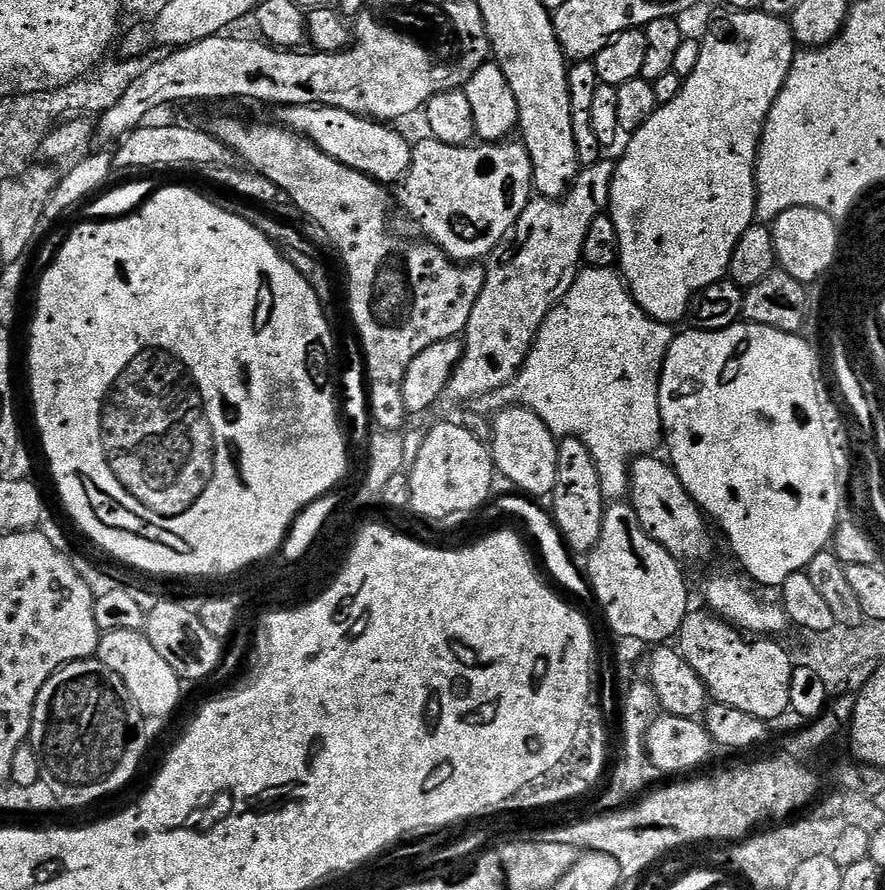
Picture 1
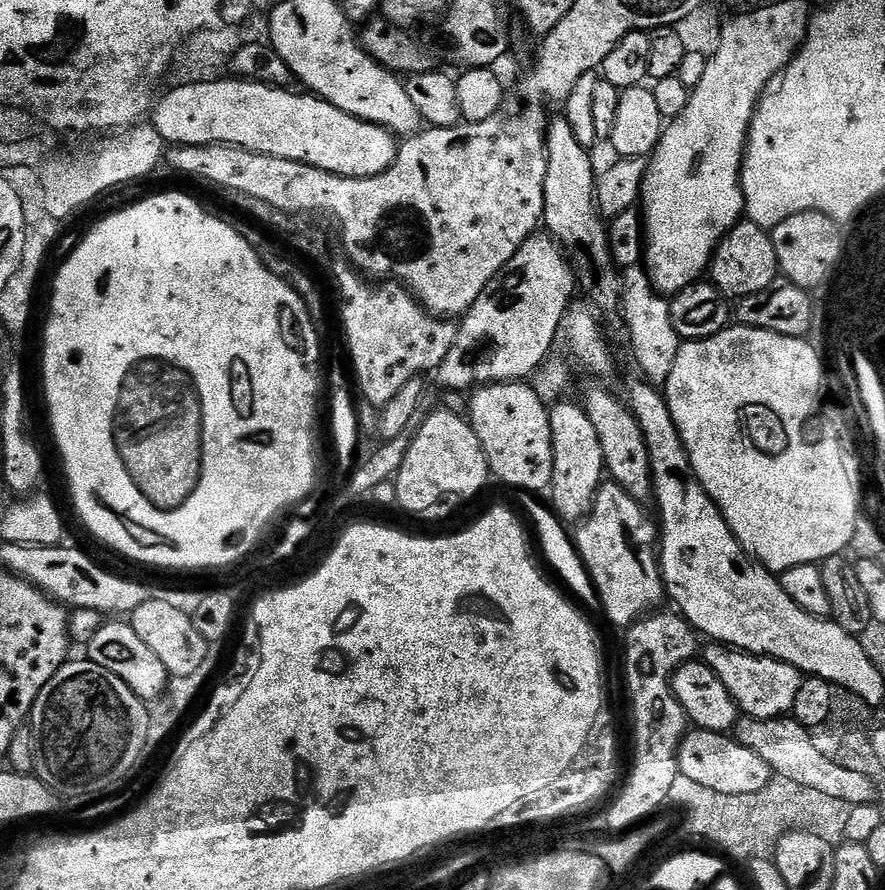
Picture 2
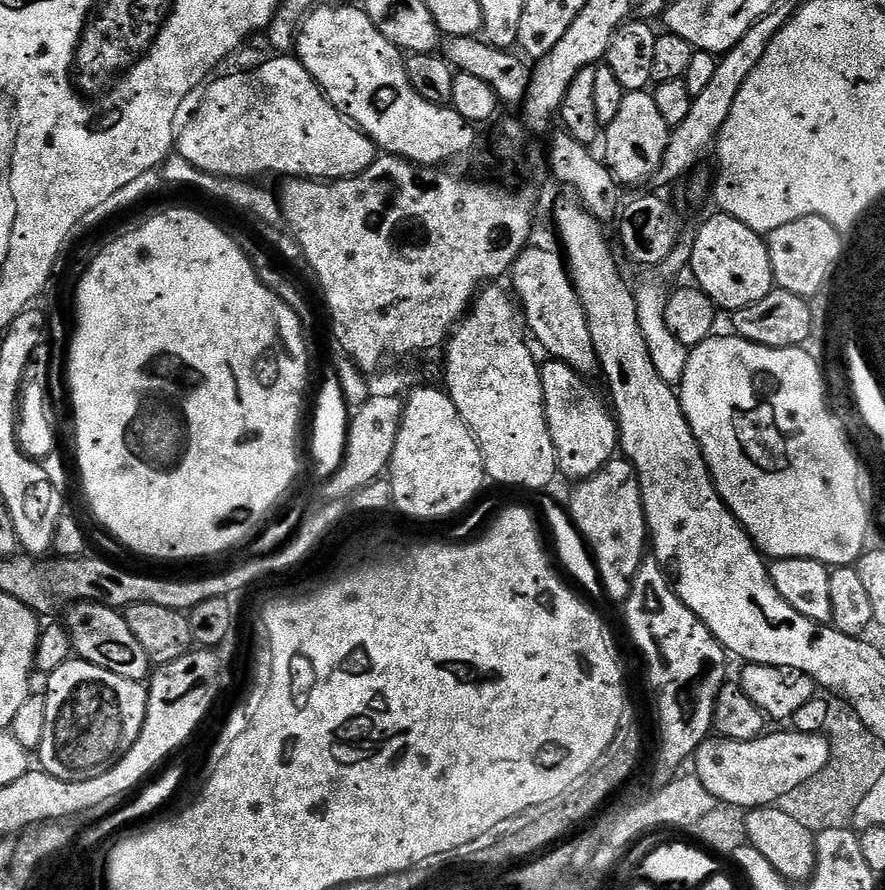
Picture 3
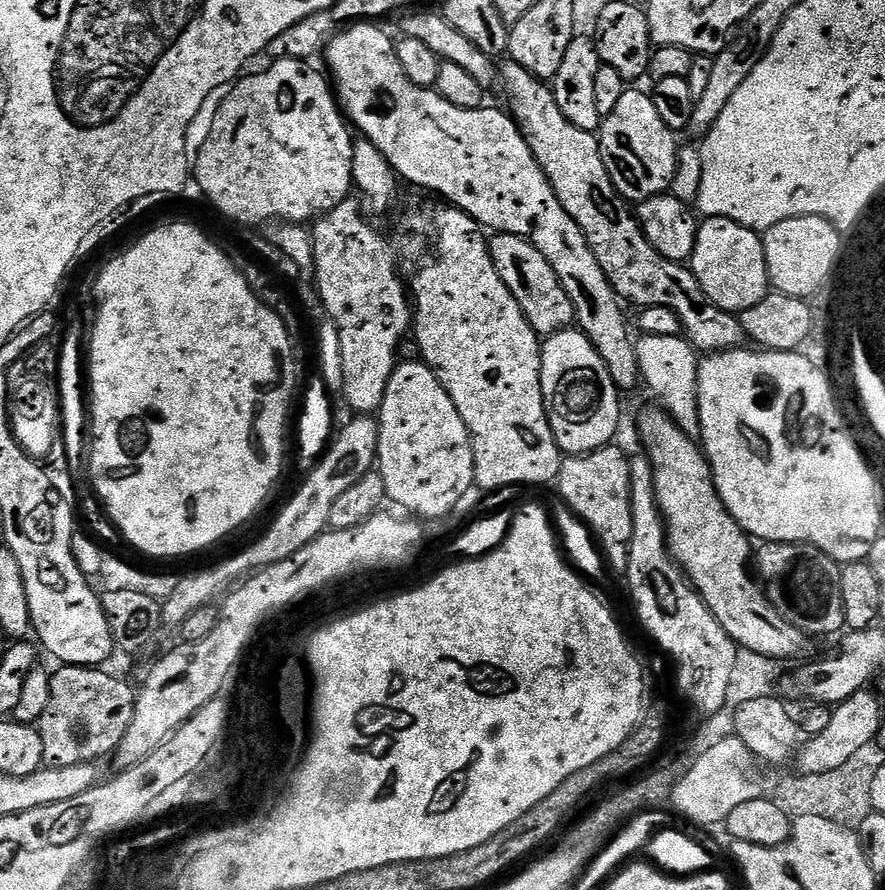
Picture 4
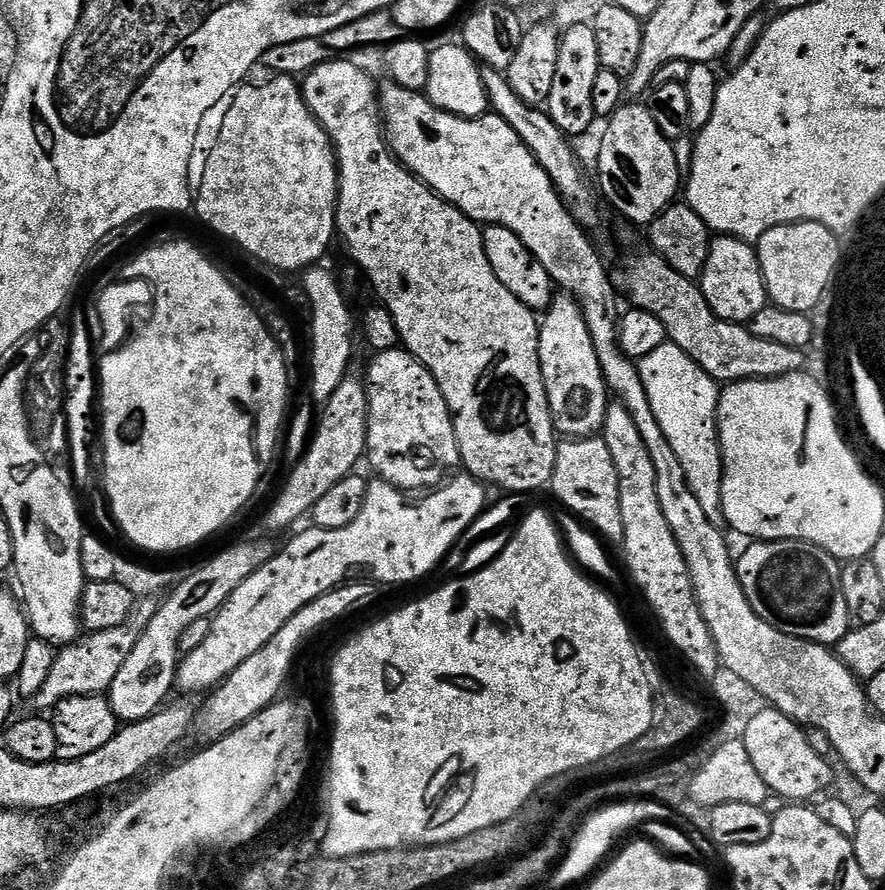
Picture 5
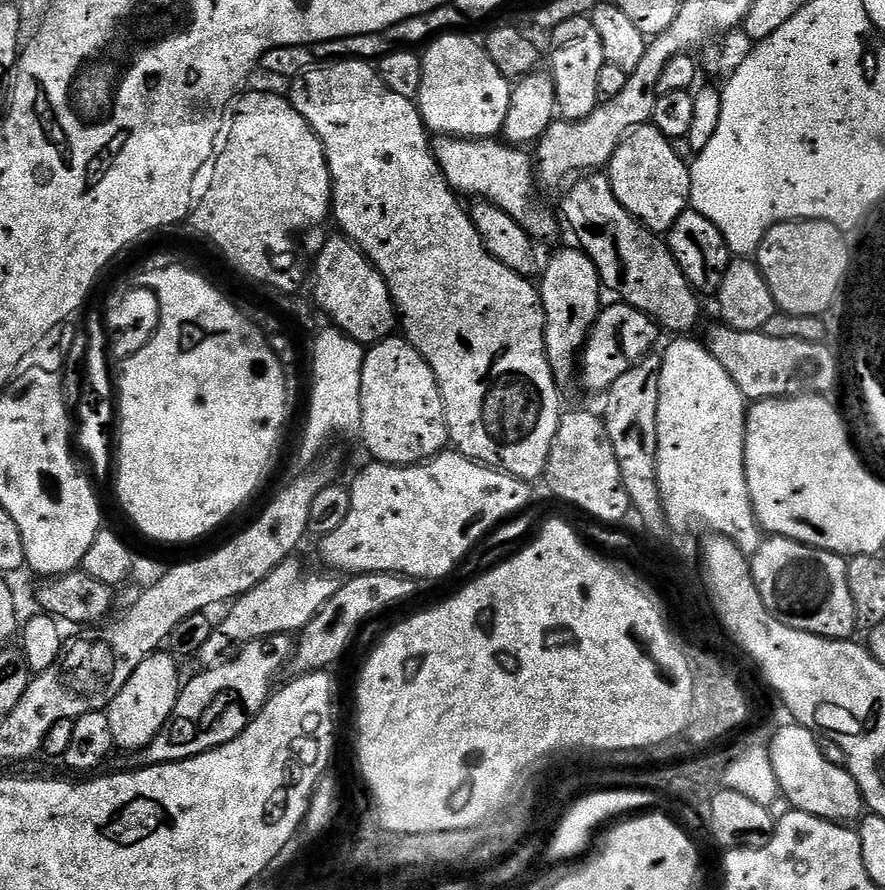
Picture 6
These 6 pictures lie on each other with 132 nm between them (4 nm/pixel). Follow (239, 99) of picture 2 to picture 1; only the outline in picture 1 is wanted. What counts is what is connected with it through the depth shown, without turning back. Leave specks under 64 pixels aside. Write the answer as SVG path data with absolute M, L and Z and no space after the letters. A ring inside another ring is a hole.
M311 104L306 106L284 106L279 109L279 112L280 117L278 117L278 120L283 127L291 128L298 135L307 137L308 140L315 142L326 154L330 154L330 158L334 158L338 162L366 174L372 180L379 180L385 186L392 186L403 180L405 174L408 173L408 167L412 161L413 145L408 144L407 138L402 133L395 132L392 129L395 127L389 126L387 123L356 116L353 112L347 112L341 108L326 108Z

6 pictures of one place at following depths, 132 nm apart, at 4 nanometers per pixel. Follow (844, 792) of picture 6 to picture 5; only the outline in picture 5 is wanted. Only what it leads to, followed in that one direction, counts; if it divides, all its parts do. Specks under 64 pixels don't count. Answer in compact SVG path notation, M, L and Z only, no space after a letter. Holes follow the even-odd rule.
M767 706L756 714L746 729L743 742L769 793L776 795L777 792L784 802L812 802L819 792L826 791L828 787L829 791L833 787L834 775L829 761L814 754L807 731L778 709Z

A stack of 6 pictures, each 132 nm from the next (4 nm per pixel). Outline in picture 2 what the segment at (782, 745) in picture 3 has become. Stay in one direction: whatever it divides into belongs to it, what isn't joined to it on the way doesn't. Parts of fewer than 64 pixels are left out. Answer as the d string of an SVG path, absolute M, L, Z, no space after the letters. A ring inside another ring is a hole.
M689 731L680 744L679 764L680 774L691 781L728 795L755 794L774 775L768 764L754 754L754 750L746 750L746 746L722 732Z

